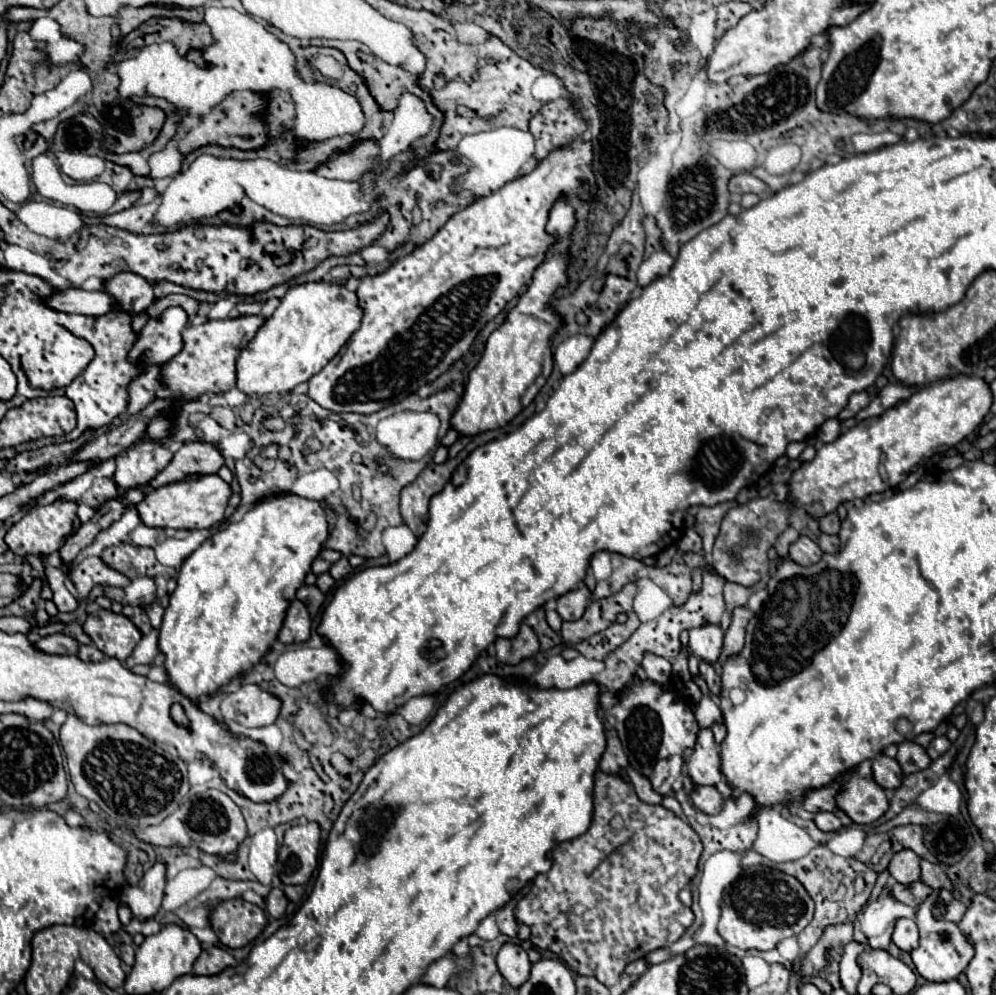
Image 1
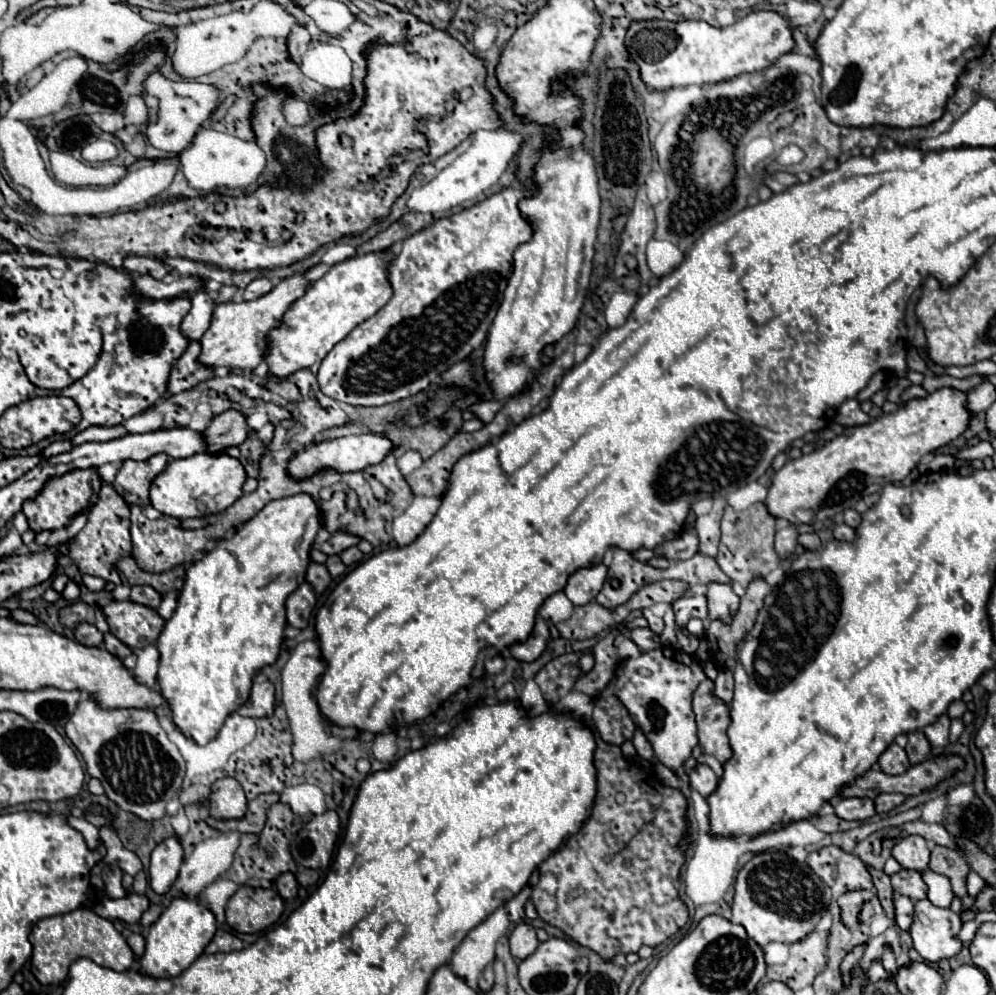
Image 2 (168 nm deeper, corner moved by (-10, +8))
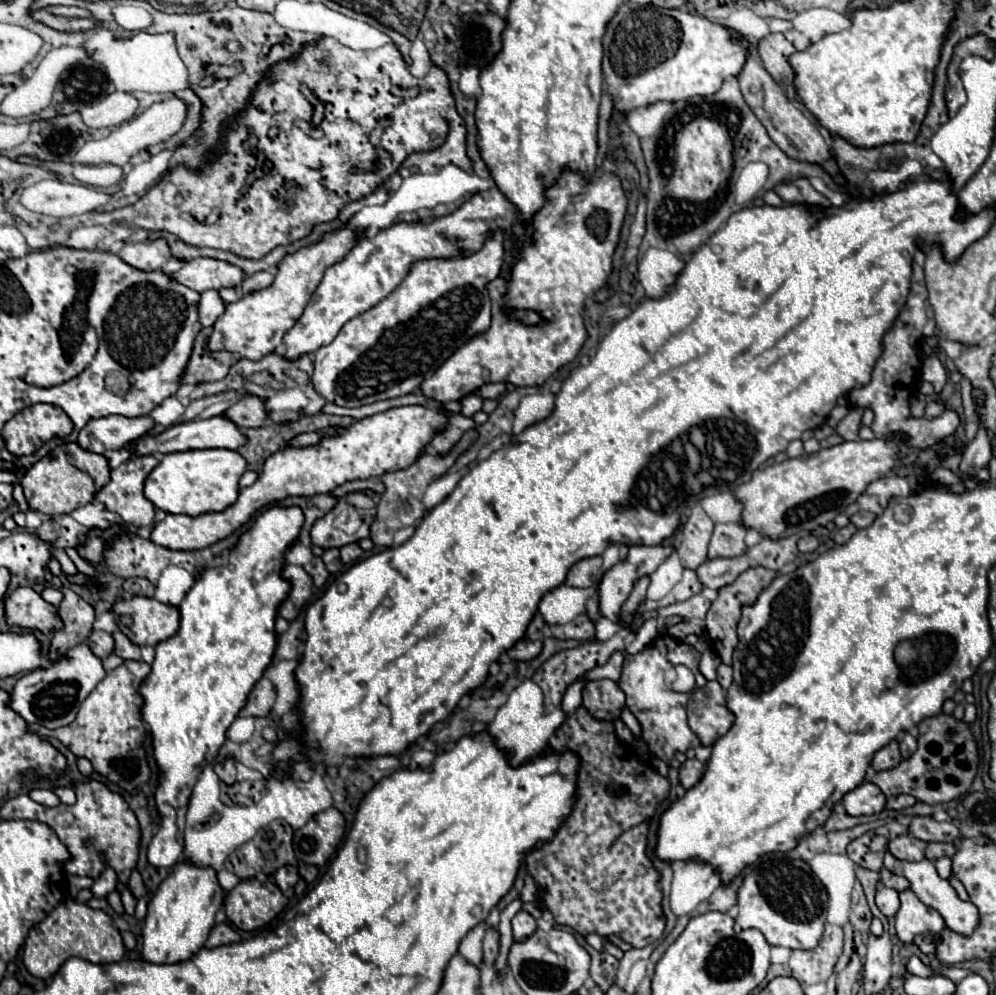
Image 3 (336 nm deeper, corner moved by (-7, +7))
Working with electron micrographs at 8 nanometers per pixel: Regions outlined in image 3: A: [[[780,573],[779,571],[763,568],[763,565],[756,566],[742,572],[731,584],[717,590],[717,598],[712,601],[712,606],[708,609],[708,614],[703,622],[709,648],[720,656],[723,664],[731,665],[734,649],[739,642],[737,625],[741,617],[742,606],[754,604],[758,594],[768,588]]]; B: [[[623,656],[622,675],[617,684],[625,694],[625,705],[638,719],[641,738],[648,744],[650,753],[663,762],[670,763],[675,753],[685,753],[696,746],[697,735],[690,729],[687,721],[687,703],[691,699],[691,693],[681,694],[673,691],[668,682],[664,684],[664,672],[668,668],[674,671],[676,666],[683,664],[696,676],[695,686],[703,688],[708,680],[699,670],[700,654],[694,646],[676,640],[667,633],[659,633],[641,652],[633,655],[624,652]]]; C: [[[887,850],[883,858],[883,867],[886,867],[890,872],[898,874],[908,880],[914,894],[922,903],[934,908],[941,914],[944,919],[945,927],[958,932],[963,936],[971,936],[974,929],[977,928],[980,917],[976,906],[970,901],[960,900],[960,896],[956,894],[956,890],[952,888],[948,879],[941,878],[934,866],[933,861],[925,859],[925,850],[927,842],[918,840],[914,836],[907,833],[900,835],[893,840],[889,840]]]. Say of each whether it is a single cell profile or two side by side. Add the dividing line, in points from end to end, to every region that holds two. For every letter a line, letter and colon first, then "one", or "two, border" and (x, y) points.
A: one
B: one
C: two, border (886, 850), (889, 850), (896, 857), (908, 861), (924, 859)

